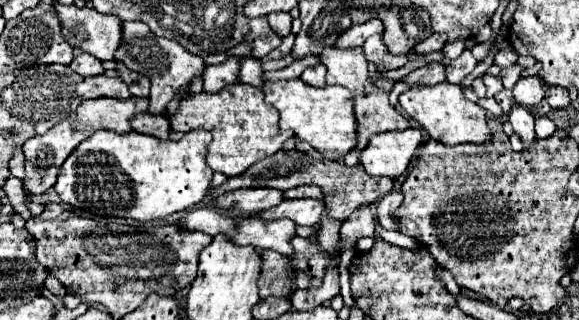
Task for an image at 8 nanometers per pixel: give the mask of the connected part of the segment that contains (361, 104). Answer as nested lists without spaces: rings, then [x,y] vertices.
[[[326,47],[320,53],[320,59],[328,67],[326,83],[338,83],[354,93],[354,109],[356,109],[357,120],[356,150],[365,148],[372,135],[384,133],[384,131],[404,131],[410,127],[408,119],[396,107],[390,105],[388,93],[368,79],[368,61],[362,55],[362,47],[356,47],[356,49]]]

